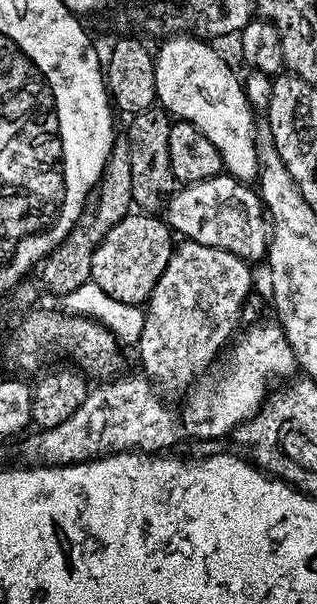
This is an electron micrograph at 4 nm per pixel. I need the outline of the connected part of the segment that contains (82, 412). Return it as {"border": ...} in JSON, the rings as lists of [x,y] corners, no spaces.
{"border":[[[277,320],[261,321],[246,325],[246,330],[242,329],[224,351],[225,363],[202,373],[184,391],[185,407],[181,410],[181,418],[171,407],[161,403],[160,396],[156,394],[158,391],[148,377],[117,376],[94,385],[83,404],[63,424],[46,430],[38,429],[33,434],[26,433],[20,439],[20,461],[34,466],[70,466],[72,462],[88,462],[106,454],[161,452],[166,449],[164,446],[176,444],[180,430],[189,438],[228,435],[261,409],[270,393],[269,381],[272,378],[288,379],[294,373],[292,370],[296,371],[299,366],[280,323]]]}

